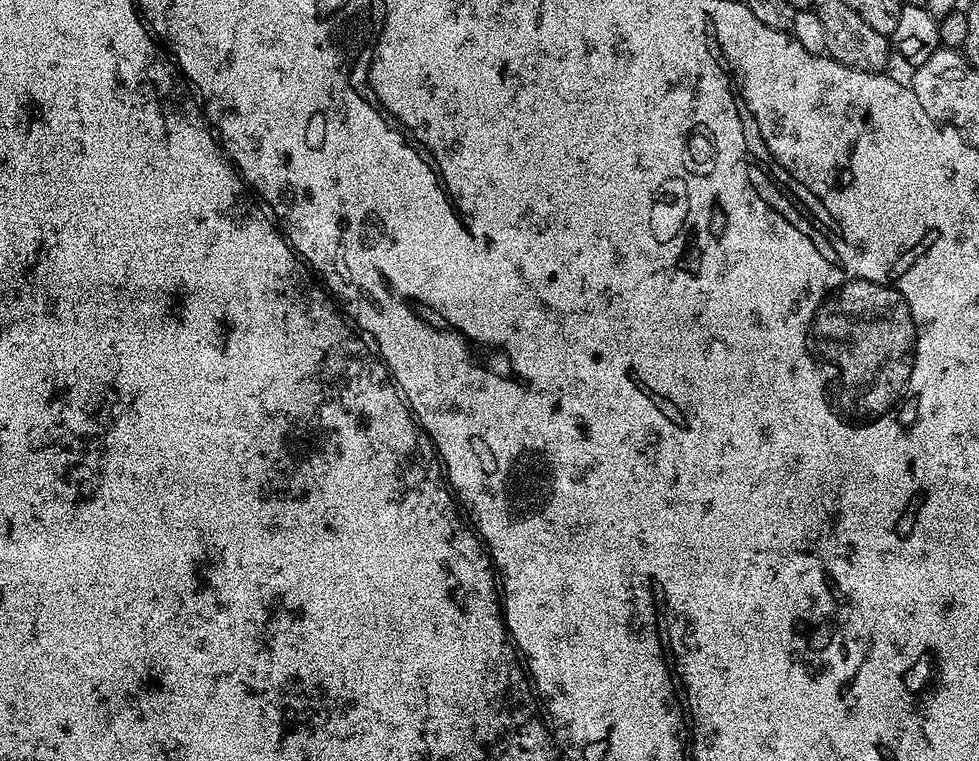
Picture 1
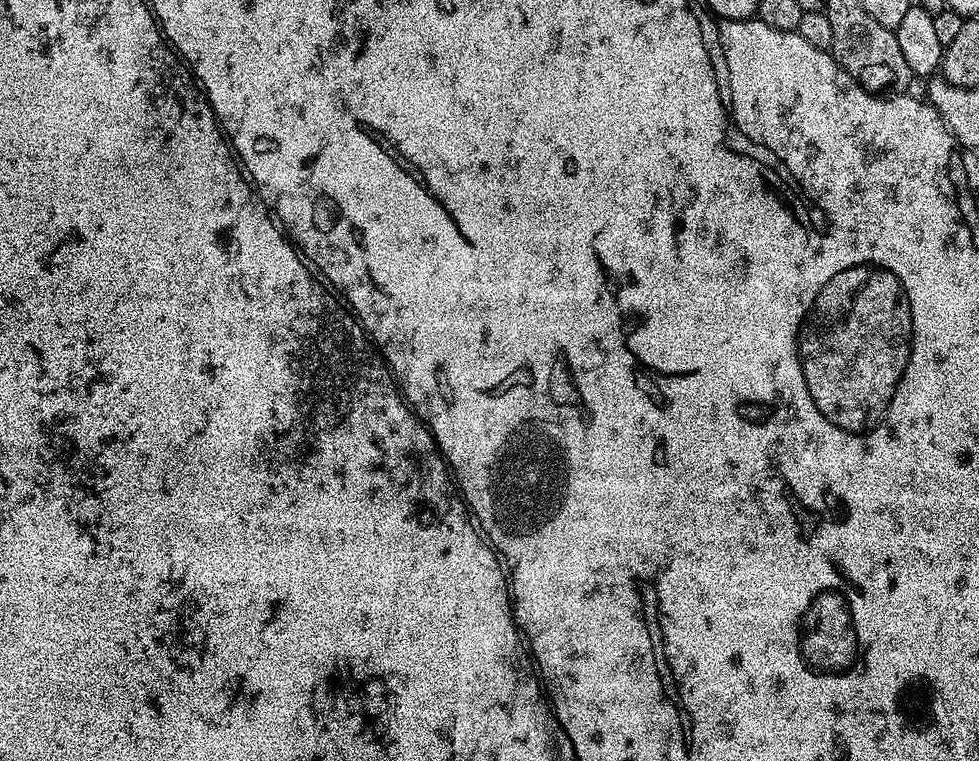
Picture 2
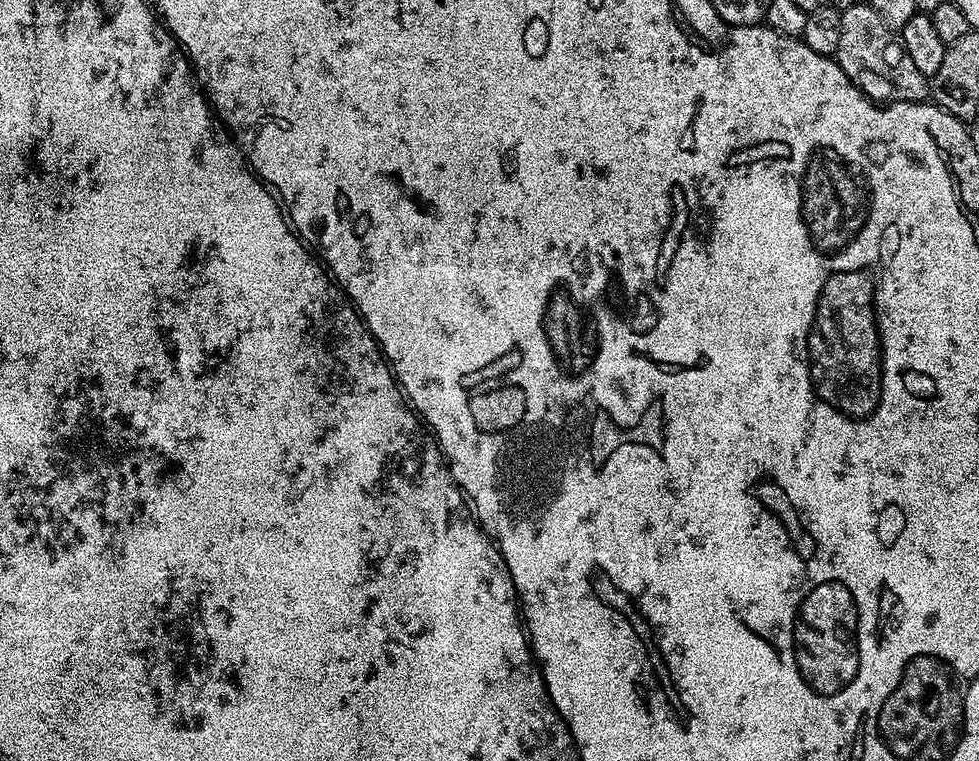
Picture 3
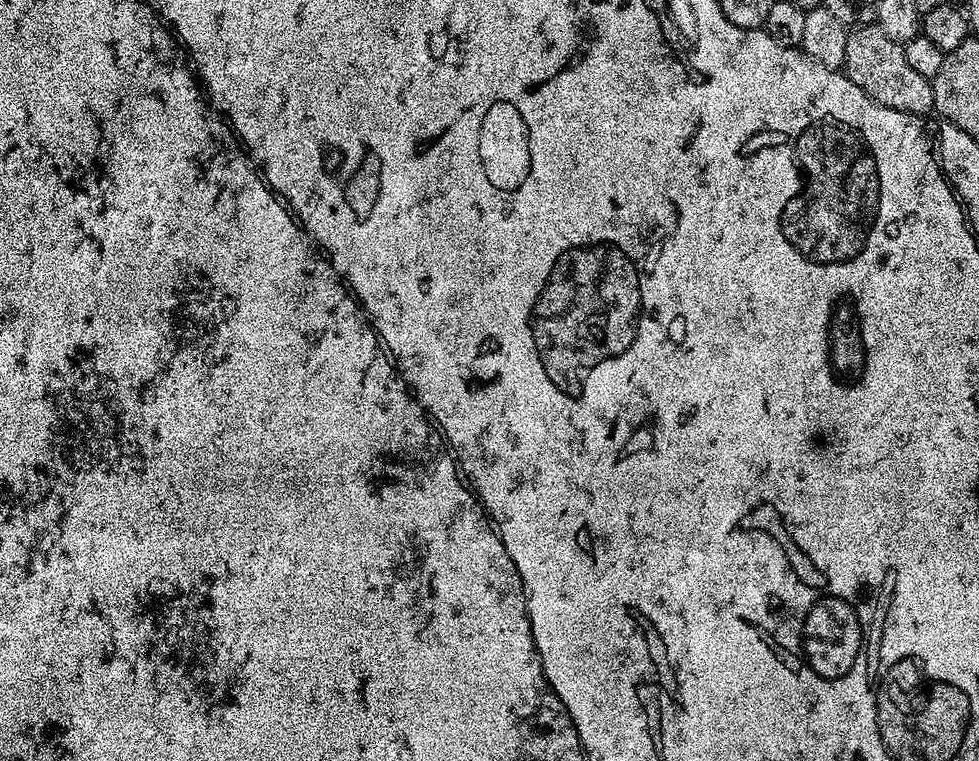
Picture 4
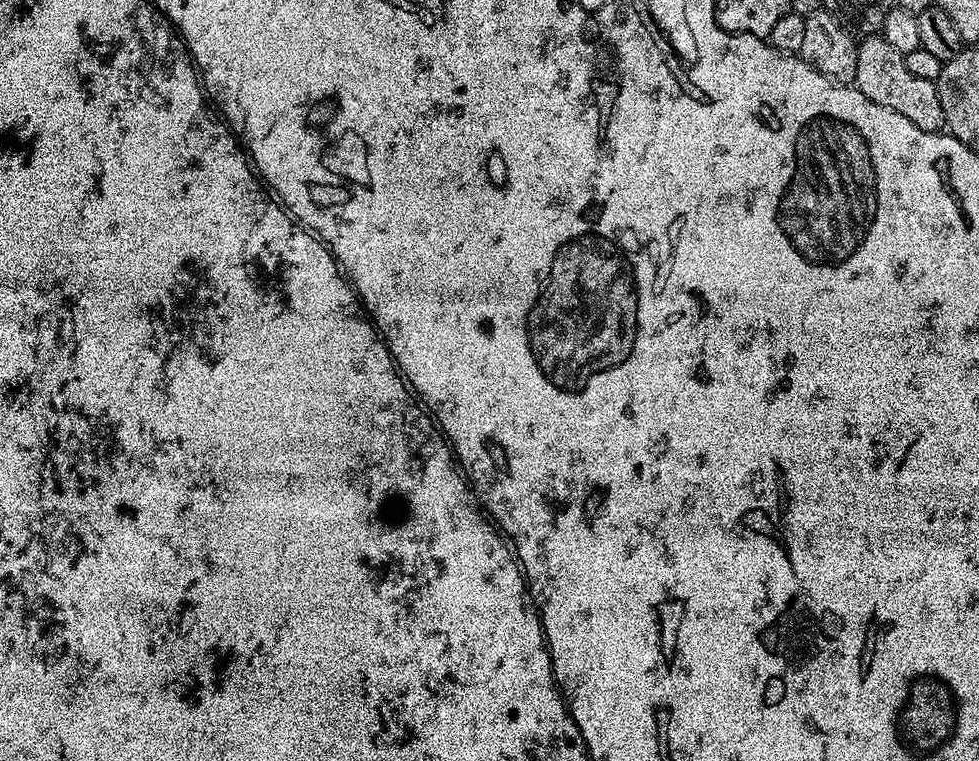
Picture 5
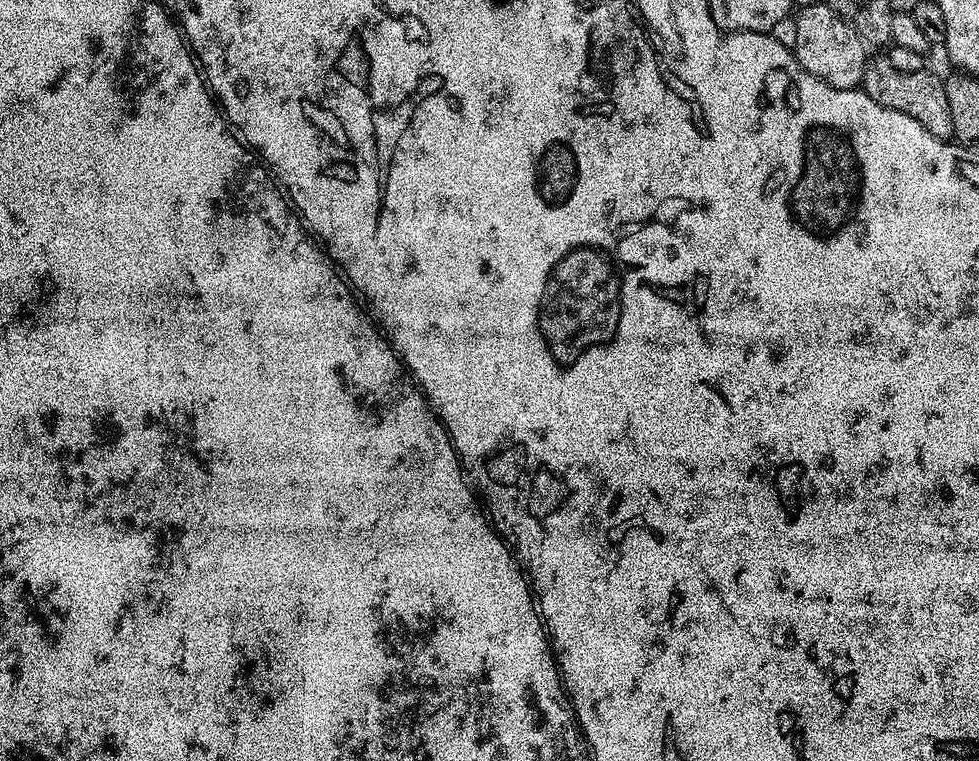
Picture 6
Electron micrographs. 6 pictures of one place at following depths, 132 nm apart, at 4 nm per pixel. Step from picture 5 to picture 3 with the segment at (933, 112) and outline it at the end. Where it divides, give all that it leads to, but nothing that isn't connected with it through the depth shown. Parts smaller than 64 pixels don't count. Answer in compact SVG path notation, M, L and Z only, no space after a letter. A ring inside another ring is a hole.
M854 2L840 12L841 34L834 59L861 94L881 105L902 102L924 102L930 96L929 77L914 67L910 54L906 54L899 35L878 18L866 2Z

